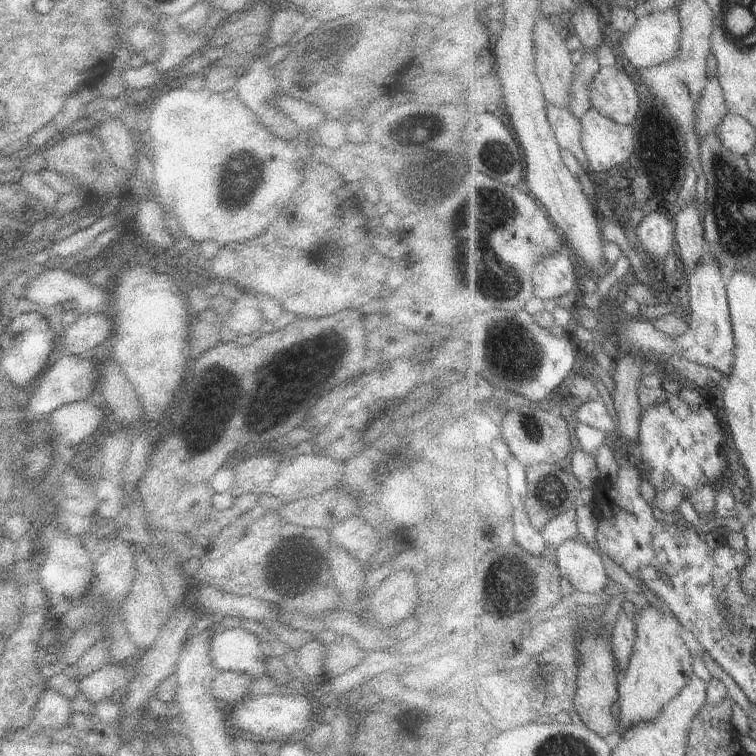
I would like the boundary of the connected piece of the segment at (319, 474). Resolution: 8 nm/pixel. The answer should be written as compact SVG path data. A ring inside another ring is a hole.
M296 456L282 460L276 478L272 481L270 492L284 498L286 502L304 496L320 496L326 490L340 486L346 464L332 458L320 456ZM314 488L314 492L312 492Z

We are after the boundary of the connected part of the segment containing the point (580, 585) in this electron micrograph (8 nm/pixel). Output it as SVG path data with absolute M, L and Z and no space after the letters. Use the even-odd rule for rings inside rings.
M567 540L560 546L558 562L574 588L588 594L602 594L610 582L600 551L591 543Z

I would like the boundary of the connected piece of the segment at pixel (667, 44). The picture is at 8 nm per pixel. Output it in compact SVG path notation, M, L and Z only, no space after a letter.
M669 8L665 11L656 11L648 16L642 17L636 26L624 33L621 40L621 48L624 56L633 66L633 70L647 69L670 61L673 61L682 48L683 24L678 8Z

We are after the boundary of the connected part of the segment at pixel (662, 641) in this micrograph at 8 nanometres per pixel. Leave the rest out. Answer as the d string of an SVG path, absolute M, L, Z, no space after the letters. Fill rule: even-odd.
M650 605L639 609L634 615L637 624L637 641L628 670L619 677L621 694L621 726L618 733L626 731L641 722L653 721L684 690L692 680L694 656L682 636L684 624L666 608L659 609Z

